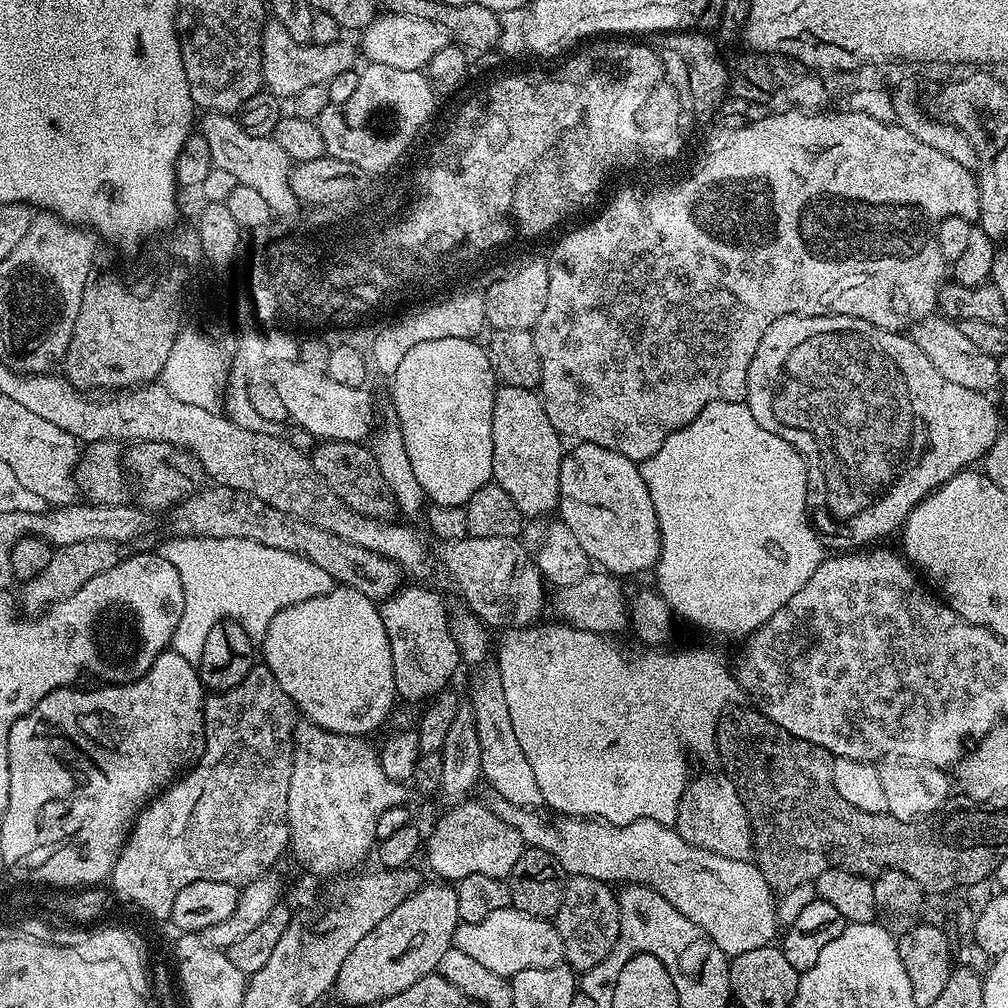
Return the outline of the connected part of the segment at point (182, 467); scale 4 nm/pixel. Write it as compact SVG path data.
M138 440L129 443L123 453L123 465L127 475L134 481L135 503L145 510L171 509L197 491L206 480L204 468L198 458L190 455L185 448L179 448L170 442Z

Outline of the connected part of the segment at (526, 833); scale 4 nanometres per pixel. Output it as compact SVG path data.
M499 798L493 799L491 808L498 813L523 838L530 848L541 848L554 858L558 858L569 877L589 876L595 880L617 882L624 880L628 884L647 884L674 910L686 914L690 922L698 925L710 939L730 958L738 954L746 954L746 950L767 948L778 936L778 921L776 918L777 893L768 885L759 867L749 860L726 858L722 854L714 854L710 850L702 850L698 846L690 846L686 838L676 833L675 827L659 824L653 820L635 820L629 824L607 824L605 820L585 818L583 816L563 816L556 818L551 824L543 820L539 811L531 808L515 808L510 802Z

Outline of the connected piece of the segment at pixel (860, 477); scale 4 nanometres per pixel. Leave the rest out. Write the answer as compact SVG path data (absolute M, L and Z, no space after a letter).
M795 315L795 316L783 316L783 317L782 317L782 318L778 318L778 319L777 319L777 320L776 320L776 321L775 321L775 322L773 322L773 323L772 323L772 325L771 325L771 326L770 326L770 330L766 330L766 334L762 334L762 342L758 342L758 350L754 350L754 362L750 362L750 370L749 370L749 371L748 371L748 398L747 398L747 401L746 401L746 403L747 403L747 405L748 405L748 409L749 409L749 410L750 410L750 411L751 411L751 412L752 412L752 413L753 413L753 414L754 414L754 418L758 418L758 422L759 422L759 423L760 423L760 425L761 425L761 426L763 426L763 427L764 427L764 428L765 428L765 429L766 429L766 430L770 430L770 434L778 434L778 438L782 438L782 439L783 439L783 440L785 440L785 441L786 441L786 442L790 442L790 446L794 446L794 447L795 447L795 448L797 448L797 450L799 450L799 452L800 452L800 456L801 456L801 458L803 458L803 460L804 460L804 461L805 461L805 462L807 462L807 464L808 464L808 510L809 510L809 513L810 513L810 519L811 519L811 521L812 521L812 523L813 523L813 525L814 525L814 527L815 527L815 529L816 529L816 531L817 531L817 533L819 533L819 535L820 535L820 536L821 536L821 537L823 537L823 539L824 539L824 540L825 540L825 541L826 541L826 544L827 544L827 547L828 547L828 548L829 548L829 549L832 549L832 550L860 550L860 549L863 549L863 548L864 548L864 547L865 547L865 546L868 546L868 545L871 545L871 544L872 544L872 543L873 543L873 542L876 542L876 541L872 541L872 542L871 542L871 540L876 540L876 539L878 539L878 538L879 538L879 536L886 536L886 535L888 535L888 534L889 534L889 533L890 533L890 532L892 532L892 531L894 531L894 530L895 530L895 528L896 528L896 531L897 531L897 529L899 529L899 528L900 528L900 527L901 527L901 525L903 525L903 522L904 522L904 519L905 519L905 518L907 518L907 517L908 517L908 516L909 516L909 515L910 515L910 513L912 513L912 508L913 508L913 506L914 506L914 505L915 505L915 504L918 504L918 503L920 503L920 501L921 501L921 500L923 500L923 499L924 499L924 497L926 497L926 496L929 496L929 494L930 494L930 493L932 493L932 492L934 492L934 491L936 491L936 489L937 489L937 488L939 488L939 487L940 487L940 485L941 485L941 484L944 484L944 483L945 483L945 482L946 482L946 481L948 481L948 479L950 479L950 478L951 478L951 477L952 477L952 476L957 476L957 475L958 475L958 474L959 474L959 472L962 472L962 471L965 471L965 470L968 470L968 469L971 469L971 468L972 468L972 467L973 467L973 465L975 465L975 464L972 464L972 463L974 463L974 462L975 462L975 460L976 460L976 463L977 463L977 462L980 462L980 461L983 461L983 458L984 458L984 456L985 456L985 455L986 455L986 453L988 453L988 451L989 451L989 450L990 450L990 446L994 446L994 442L995 442L995 441L996 441L996 437L997 437L997 436L999 436L999 435L1000 435L1000 433L1001 433L1001 431L1002 431L1002 425L1000 425L1000 416L999 416L999 414L998 414L998 413L996 413L996 408L995 408L995 406L994 406L994 405L992 405L992 400L991 400L991 399L992 399L992 398L993 398L993 397L992 397L992 396L991 396L991 395L988 395L988 394L985 394L985 393L983 393L983 392L975 392L975 391L974 391L974 390L966 390L966 386L957 386L957 384L955 384L955 383L954 383L954 382L949 382L949 381L948 381L948 380L947 380L947 378L942 378L942 374L938 374L938 370L934 370L934 362L930 362L930 358L926 358L926 354L922 354L922 350L918 350L918 346L917 346L917 345L916 345L916 344L915 344L915 343L914 343L914 341L913 341L913 340L912 340L912 338L911 338L911 335L908 335L908 334L901 334L901 333L900 333L900 332L887 332L887 330L885 330L885 328L879 328L879 327L878 327L878 326L874 326L874 325L873 325L873 324L871 324L871 323L870 323L870 322L866 322L866 321L865 321L865 320L863 320L863 319L862 319L862 318L850 318L850 317L849 317L849 316L798 316L798 315Z

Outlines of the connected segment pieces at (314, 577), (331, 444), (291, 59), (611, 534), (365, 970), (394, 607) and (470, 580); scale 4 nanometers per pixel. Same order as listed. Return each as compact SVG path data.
M173 535L173 540L168 540L162 548L162 554L166 558L166 562L170 562L170 566L174 566L174 570L178 570L178 578L182 582L182 590L184 591L184 609L178 618L178 626L174 626L174 634L172 635L171 651L182 654L182 658L186 658L186 662L199 665L202 658L202 646L206 646L206 634L220 620L236 620L242 626L242 630L246 630L246 634L252 639L253 645L263 645L266 638L266 630L270 626L270 622L274 618L274 614L278 614L286 606L297 604L298 602L306 602L306 598L318 598L322 594L326 594L334 587L334 582L330 578L330 574L326 574L326 570L316 566L314 562L310 562L306 557L300 556L296 552L287 552L270 546L262 546L253 540L243 540L242 538L214 538L213 536L181 536Z
M325 440L317 443L317 448L310 452L314 470L322 474L324 481L358 514L371 520L395 521L398 516L396 499L386 486L386 478L382 478L382 470L378 470L378 462L374 462L371 447L354 440Z
M275 18L269 19L262 34L262 78L264 88L281 98L291 98L302 90L315 84L328 84L330 78L338 74L346 74L346 70L356 68L358 48L355 43L347 44L347 39L341 38L333 44L320 45L313 42L299 44L290 38L286 26Z
M577 443L565 453L562 466L559 468L559 502L557 511L560 512L559 519L561 523L570 527L570 530L577 536L578 542L582 545L588 557L593 560L595 565L602 567L606 572L615 576L623 576L622 574L636 574L644 570L651 571L660 557L661 540L660 531L658 530L657 511L654 510L654 504L650 499L650 492L646 489L645 482L642 481L639 465L625 455L618 454L617 451L607 450L607 448L598 446L596 443Z
M435 882L436 884L421 883L414 894L402 902L402 906L394 906L350 954L346 954L346 962L342 962L342 970L338 970L338 978L334 989L337 996L344 1004L364 1004L370 1006L379 1000L394 998L394 994L402 994L402 990L410 990L414 982L433 975L439 969L442 962L442 954L453 947L456 938L456 927L461 924L458 914L458 894L455 887L448 882Z
M401 587L393 596L379 605L382 622L386 626L386 634L390 638L390 654L394 662L394 686L396 695L403 700L429 701L452 684L452 675L456 667L461 667L460 651L452 633L450 612L444 609L440 596L428 588Z
M467 535L462 540L451 541L445 548L448 549L444 552L444 568L448 571L453 586L460 591L460 596L464 599L463 607L474 613L479 620L483 620L485 625L493 626L492 624L498 624L509 616L513 625L532 626L539 621L536 619L543 614L544 608L546 612L546 581L535 563L523 564L522 561L516 560L516 556L526 551L525 545L517 537L478 538Z

